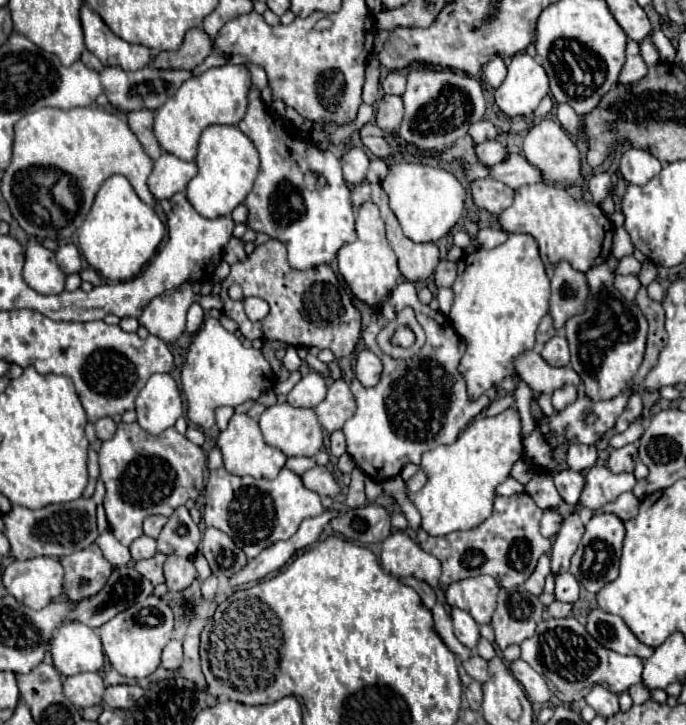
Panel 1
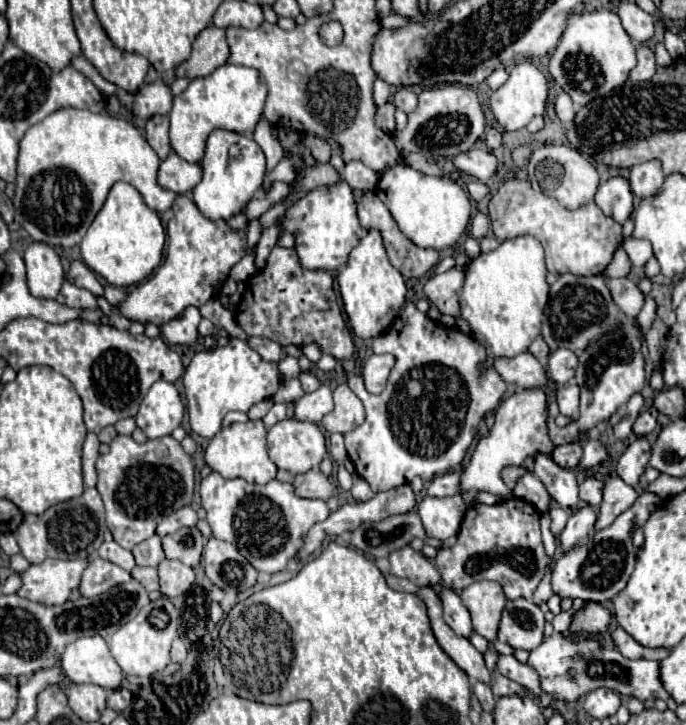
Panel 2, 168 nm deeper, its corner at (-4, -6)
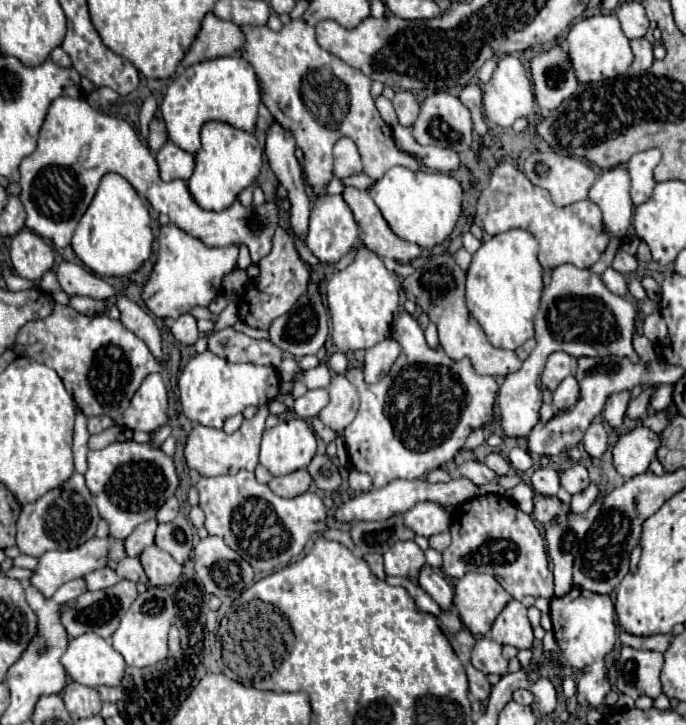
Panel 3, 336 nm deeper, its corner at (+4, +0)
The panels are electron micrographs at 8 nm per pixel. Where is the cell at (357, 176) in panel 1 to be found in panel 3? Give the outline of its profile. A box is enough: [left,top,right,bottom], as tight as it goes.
[334,138,362,178]

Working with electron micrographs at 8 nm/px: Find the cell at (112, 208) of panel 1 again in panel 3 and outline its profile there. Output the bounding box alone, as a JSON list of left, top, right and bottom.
[72,174,154,276]

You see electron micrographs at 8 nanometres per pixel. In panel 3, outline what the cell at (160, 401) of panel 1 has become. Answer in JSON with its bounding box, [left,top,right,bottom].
[122,374,168,432]

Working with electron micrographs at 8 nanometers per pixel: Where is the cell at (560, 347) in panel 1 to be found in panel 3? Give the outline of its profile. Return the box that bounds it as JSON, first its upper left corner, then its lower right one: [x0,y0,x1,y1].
[542,352,570,392]

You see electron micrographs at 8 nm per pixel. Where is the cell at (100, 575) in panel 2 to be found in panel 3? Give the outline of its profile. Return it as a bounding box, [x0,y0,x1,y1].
[84,566,120,590]

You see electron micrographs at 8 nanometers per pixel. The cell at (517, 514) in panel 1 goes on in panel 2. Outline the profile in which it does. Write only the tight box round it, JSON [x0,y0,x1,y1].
[434,500,552,600]

